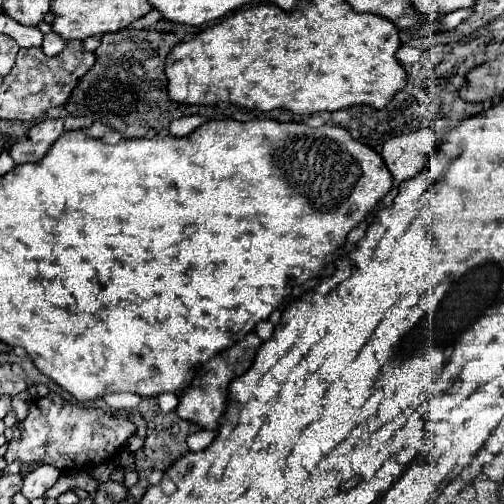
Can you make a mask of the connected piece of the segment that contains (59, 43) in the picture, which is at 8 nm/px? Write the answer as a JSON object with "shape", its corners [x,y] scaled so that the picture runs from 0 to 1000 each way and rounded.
{"shape":[[[97,63],[97,67],[89,67],[89,79],[85,79],[81,95],[93,111],[113,111],[129,95],[129,87],[133,87],[133,79],[117,75],[117,67],[109,67],[109,63]]]}

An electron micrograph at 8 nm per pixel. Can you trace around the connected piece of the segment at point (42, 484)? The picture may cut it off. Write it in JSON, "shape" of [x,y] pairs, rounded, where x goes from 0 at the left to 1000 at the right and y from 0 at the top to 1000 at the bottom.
{"shape":[[[77,925],[69,929],[62,940],[54,940],[46,948],[46,968],[42,968],[42,980],[54,988],[54,992],[65,992],[65,988],[81,988],[85,976],[93,968],[101,968],[109,960],[109,952],[121,944],[121,937],[105,925]]]}

